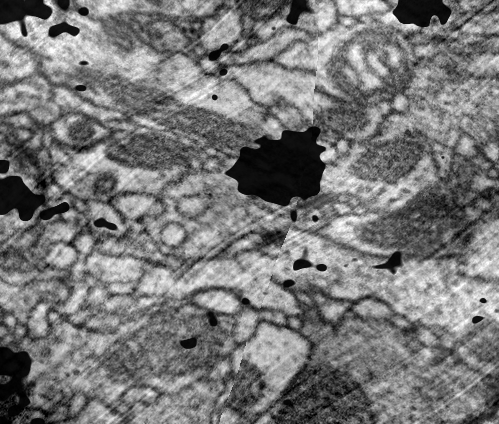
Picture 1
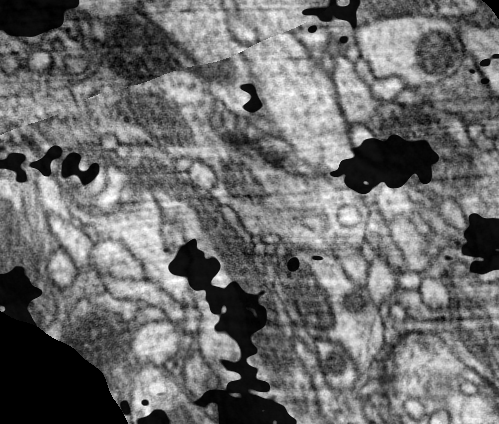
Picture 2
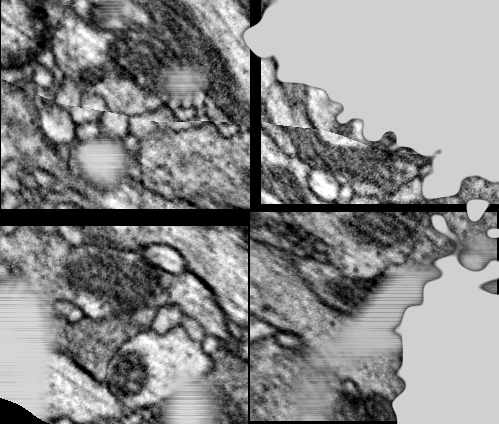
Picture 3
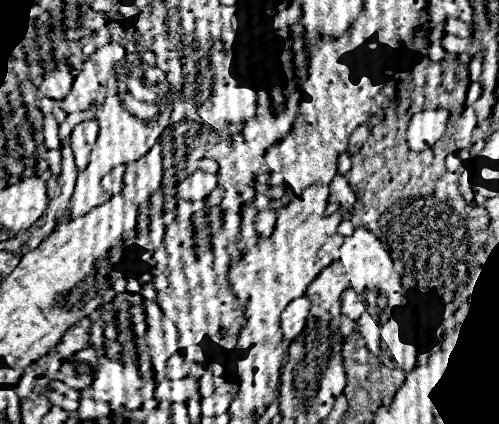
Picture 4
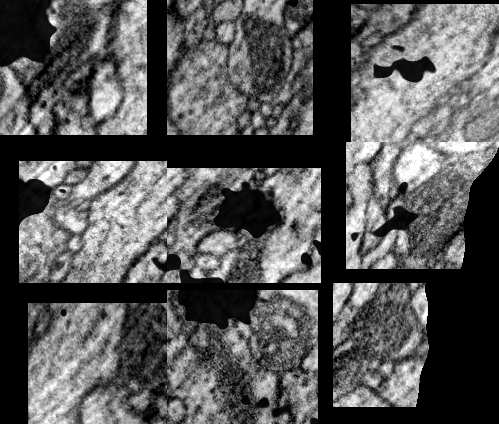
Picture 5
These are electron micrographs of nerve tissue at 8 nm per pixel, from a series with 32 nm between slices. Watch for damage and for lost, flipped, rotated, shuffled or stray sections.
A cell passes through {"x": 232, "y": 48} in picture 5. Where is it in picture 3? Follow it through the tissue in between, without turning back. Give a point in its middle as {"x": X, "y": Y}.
{"x": 136, "y": 74}

